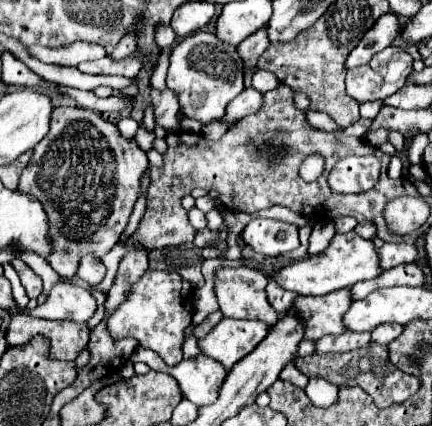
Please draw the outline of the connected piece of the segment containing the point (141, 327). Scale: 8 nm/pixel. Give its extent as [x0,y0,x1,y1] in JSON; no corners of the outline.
[107,270,193,366]

